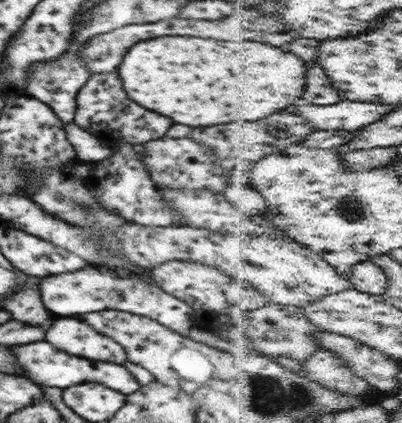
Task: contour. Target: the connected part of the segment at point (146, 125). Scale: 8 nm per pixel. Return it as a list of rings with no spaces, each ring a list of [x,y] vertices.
[[[94,74],[86,81],[86,86],[78,92],[78,110],[76,110],[76,124],[86,132],[97,136],[110,136],[128,142],[128,144],[144,144],[156,138],[162,138],[166,130],[172,126],[172,120],[166,116],[160,116],[156,112],[150,112],[136,102],[132,102],[126,92],[122,90],[122,82],[118,74]]]

